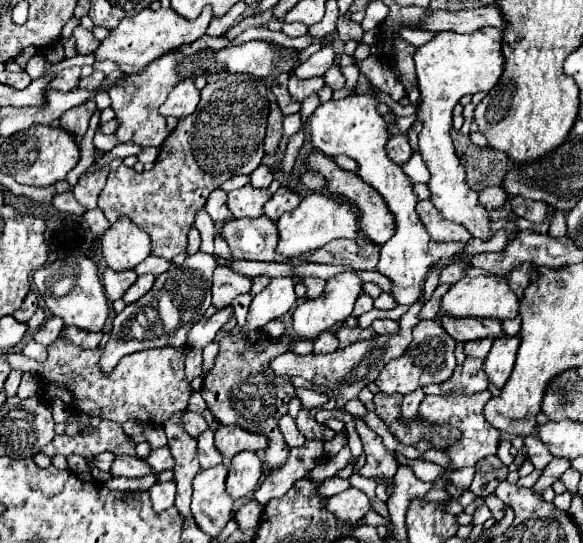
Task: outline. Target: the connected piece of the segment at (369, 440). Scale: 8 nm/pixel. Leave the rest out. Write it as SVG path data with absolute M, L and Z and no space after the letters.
M355 419L355 427L357 433L363 441L363 449L365 449L365 465L357 471L363 477L373 477L379 483L387 485L387 495L391 497L391 487L393 487L393 475L399 469L399 463L395 459L395 451L385 449L381 437L371 431L361 419Z

